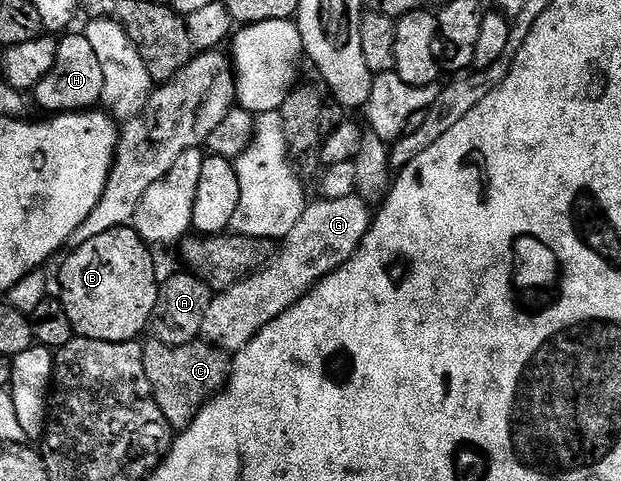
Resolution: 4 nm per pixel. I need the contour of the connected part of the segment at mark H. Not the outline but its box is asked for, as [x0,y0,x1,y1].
[31,32,103,115]

